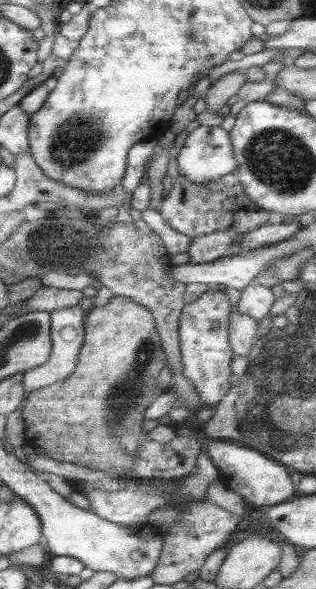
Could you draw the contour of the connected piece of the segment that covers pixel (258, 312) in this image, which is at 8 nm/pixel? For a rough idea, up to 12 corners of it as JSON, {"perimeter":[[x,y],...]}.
{"perimeter":[[271,287],[240,291],[239,312],[261,321],[275,300]]}

